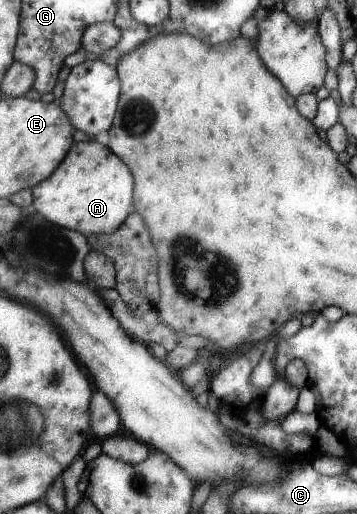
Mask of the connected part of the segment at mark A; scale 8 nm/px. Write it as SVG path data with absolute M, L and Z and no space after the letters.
M96 139L75 142L58 169L34 186L32 212L40 212L58 227L90 234L109 234L119 229L133 211L134 177L123 159Z

